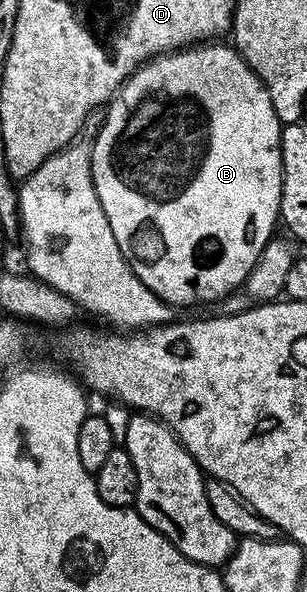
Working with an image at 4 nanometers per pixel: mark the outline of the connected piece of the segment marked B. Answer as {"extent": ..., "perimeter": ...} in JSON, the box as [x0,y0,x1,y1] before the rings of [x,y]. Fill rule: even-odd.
{"extent":[89,45,283,309],"perimeter":[[[187,45],[170,53],[160,53],[144,62],[131,72],[129,78],[119,88],[117,94],[106,104],[107,116],[95,135],[95,144],[89,147],[89,174],[91,185],[105,209],[105,217],[117,237],[117,245],[131,266],[131,271],[159,299],[175,309],[195,307],[198,303],[211,303],[222,300],[224,296],[244,286],[247,275],[254,269],[259,254],[276,234],[275,223],[280,222],[279,202],[283,192],[283,153],[281,150],[280,112],[271,99],[267,88],[255,76],[251,66],[239,56],[234,46],[203,47],[207,45]],[[182,115],[191,115],[195,119],[207,122],[207,135],[187,135],[191,123],[182,119]],[[122,155],[136,155],[139,159],[148,159],[148,163],[123,163]]]}

